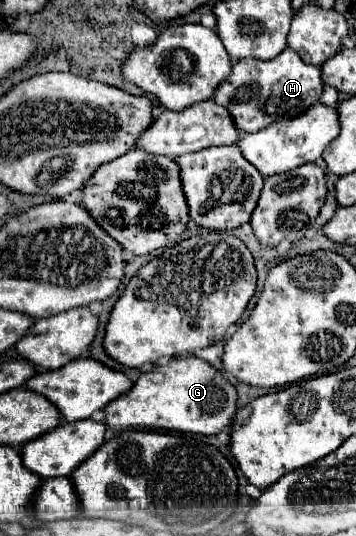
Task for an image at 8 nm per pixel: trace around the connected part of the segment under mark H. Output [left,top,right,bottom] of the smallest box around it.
[214,49,322,133]

